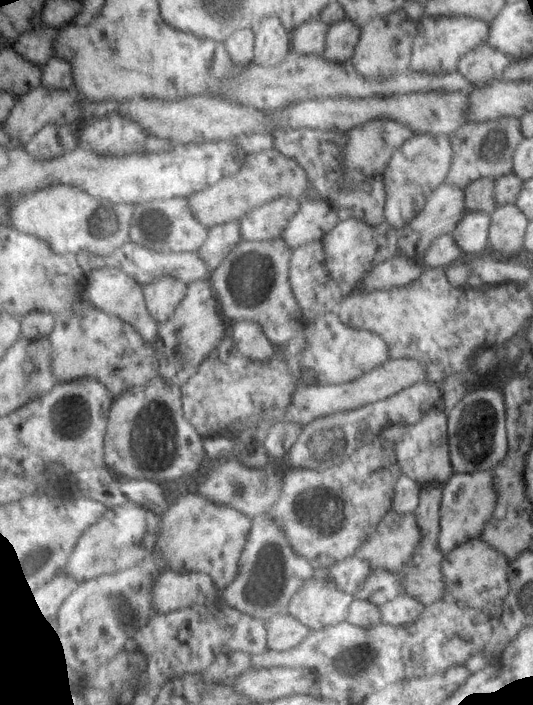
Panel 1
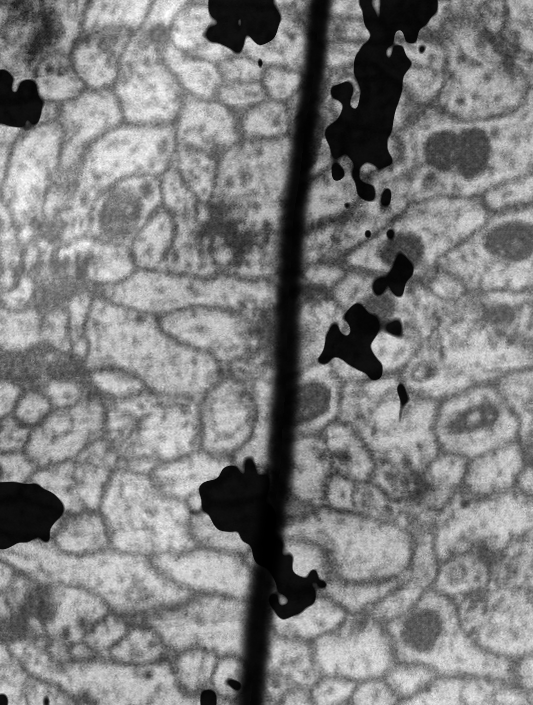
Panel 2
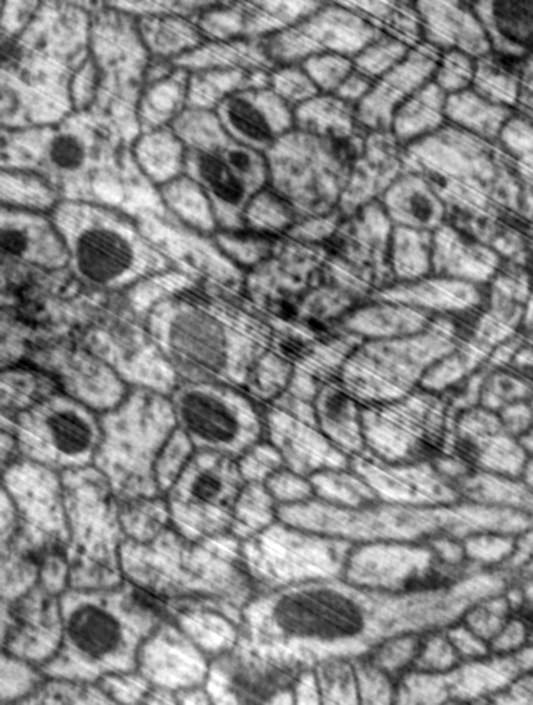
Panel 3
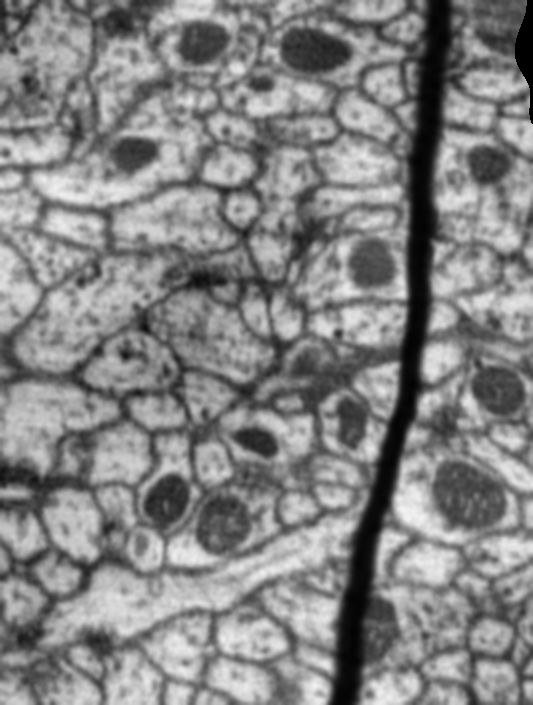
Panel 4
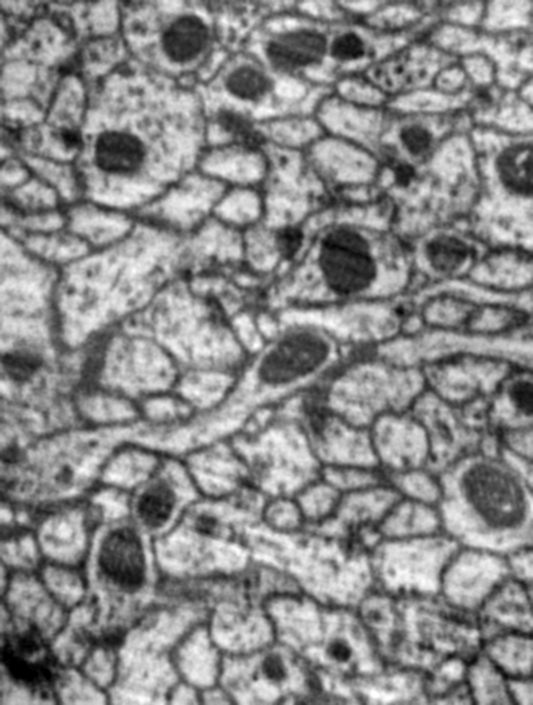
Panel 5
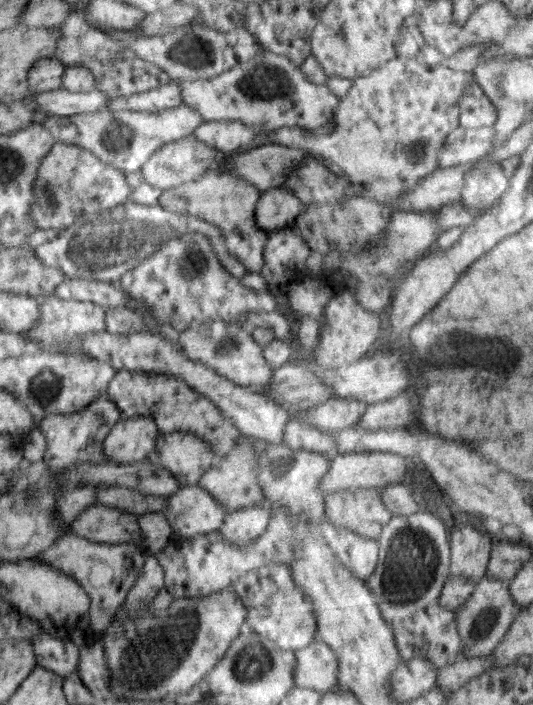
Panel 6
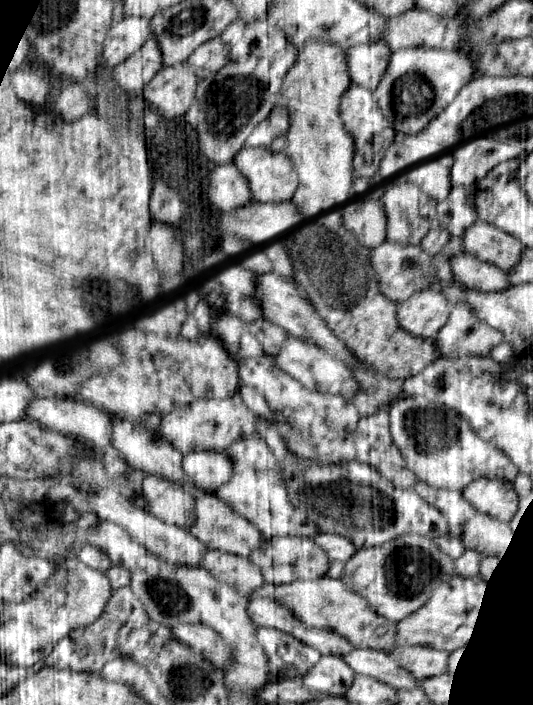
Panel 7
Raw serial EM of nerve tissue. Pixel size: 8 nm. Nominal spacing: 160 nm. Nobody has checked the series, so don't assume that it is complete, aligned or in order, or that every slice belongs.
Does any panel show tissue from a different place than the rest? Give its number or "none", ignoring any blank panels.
none

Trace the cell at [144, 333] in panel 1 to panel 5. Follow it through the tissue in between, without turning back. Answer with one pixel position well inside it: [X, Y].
[217, 471]

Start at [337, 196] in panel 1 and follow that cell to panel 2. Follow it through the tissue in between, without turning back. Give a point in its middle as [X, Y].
[144, 522]

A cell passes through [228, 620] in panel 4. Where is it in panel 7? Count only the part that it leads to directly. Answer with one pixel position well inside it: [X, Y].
[371, 133]

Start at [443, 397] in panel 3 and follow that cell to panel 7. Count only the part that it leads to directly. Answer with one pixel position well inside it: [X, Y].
[422, 313]

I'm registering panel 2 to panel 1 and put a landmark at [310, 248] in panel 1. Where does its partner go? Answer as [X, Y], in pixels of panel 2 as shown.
[224, 440]

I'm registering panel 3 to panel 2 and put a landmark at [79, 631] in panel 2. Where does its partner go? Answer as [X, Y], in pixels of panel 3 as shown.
[474, 629]

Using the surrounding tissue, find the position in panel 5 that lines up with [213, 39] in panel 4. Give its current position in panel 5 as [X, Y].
[188, 36]

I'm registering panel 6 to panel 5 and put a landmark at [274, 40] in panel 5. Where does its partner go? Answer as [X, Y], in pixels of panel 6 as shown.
[258, 40]

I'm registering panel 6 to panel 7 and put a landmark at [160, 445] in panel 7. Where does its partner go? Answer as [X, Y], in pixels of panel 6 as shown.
[315, 214]

